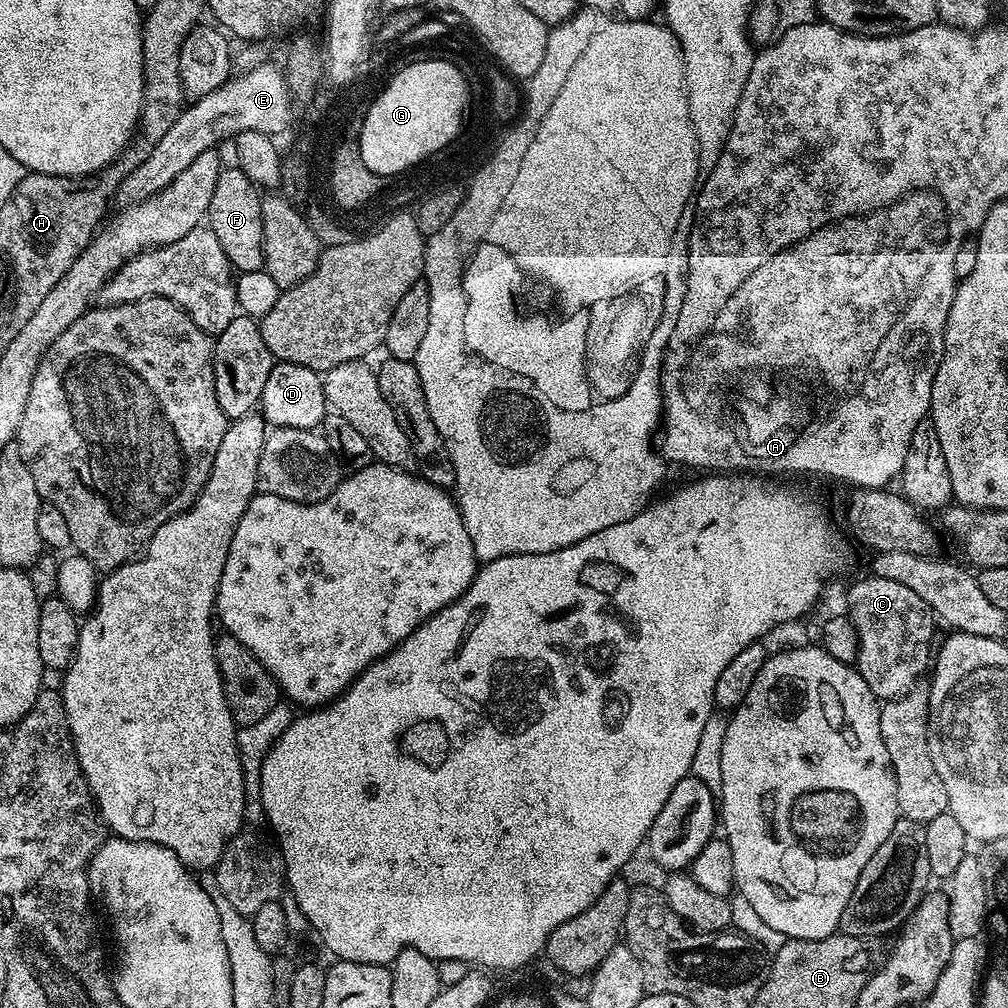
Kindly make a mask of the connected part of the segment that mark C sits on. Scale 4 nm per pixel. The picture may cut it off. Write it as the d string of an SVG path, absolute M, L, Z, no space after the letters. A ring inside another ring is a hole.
M871 574L865 576L865 580L858 581L848 592L846 615L858 634L858 658L854 667L866 682L866 686L870 686L877 701L887 702L917 687L916 676L929 671L930 657L934 652L932 631L938 627L938 624L926 602L922 602L922 598L914 594L914 590L909 590L890 578L878 578Z

